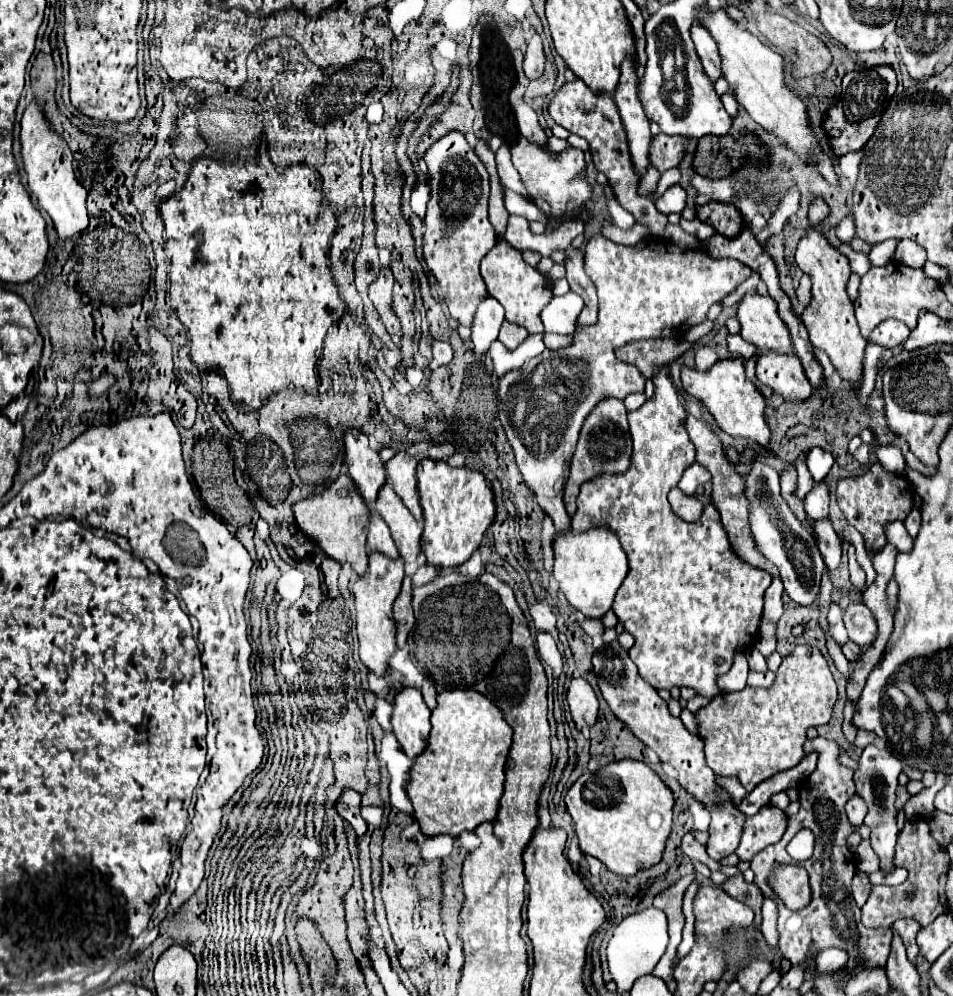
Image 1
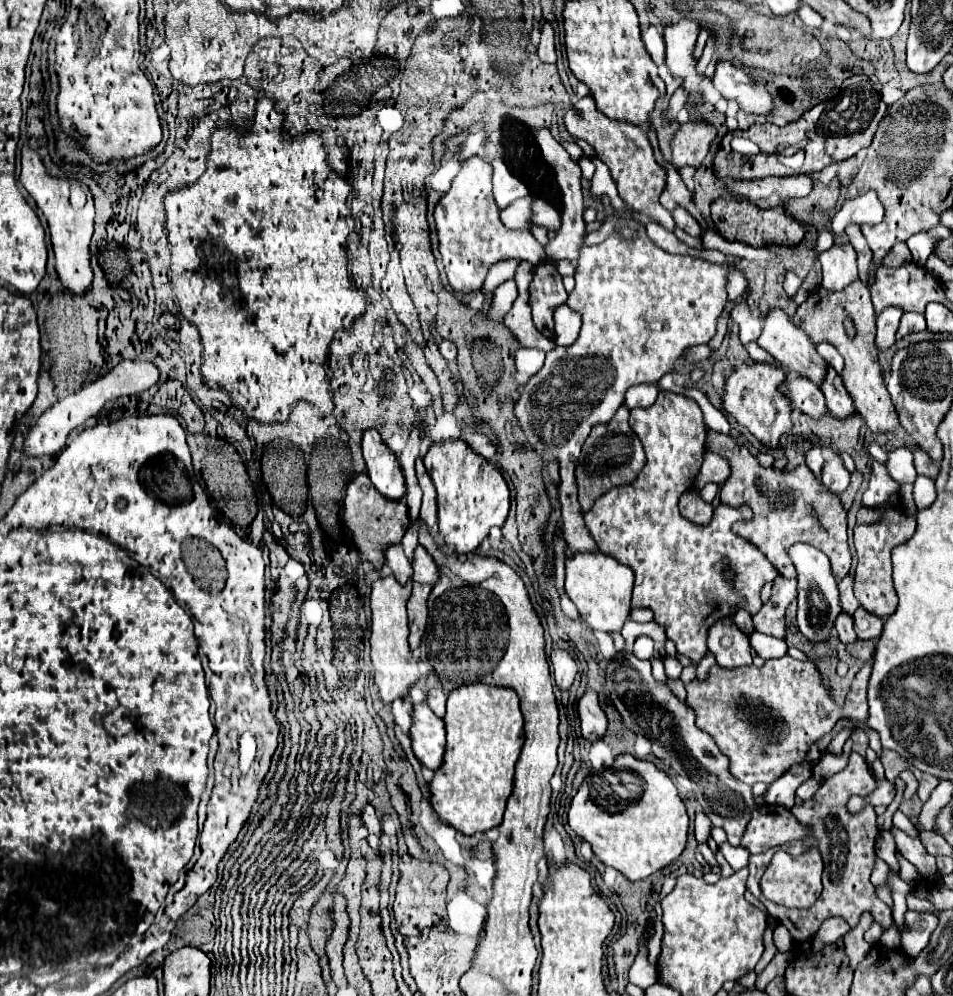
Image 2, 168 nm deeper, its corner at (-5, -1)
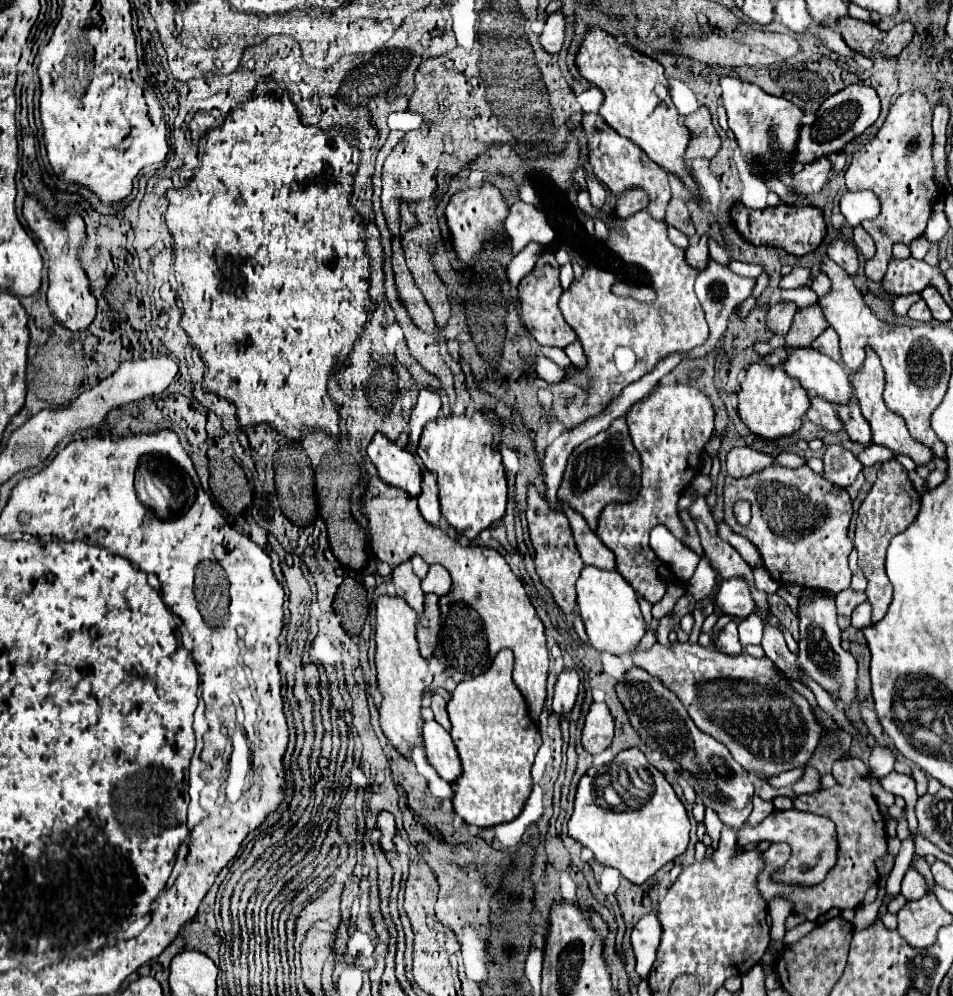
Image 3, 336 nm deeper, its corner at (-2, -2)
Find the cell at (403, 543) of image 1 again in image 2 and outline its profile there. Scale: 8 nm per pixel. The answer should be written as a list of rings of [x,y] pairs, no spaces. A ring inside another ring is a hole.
[[[418,545],[414,549],[412,569],[414,569],[412,581],[416,581],[416,583],[428,583],[428,585],[432,585],[438,579],[438,569],[434,565],[434,559],[428,555],[428,551],[422,545]]]

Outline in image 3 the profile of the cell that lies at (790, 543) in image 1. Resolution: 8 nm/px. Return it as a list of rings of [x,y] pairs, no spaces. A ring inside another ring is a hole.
[[[821,594],[817,600],[801,600],[801,640],[799,640],[799,652],[797,660],[803,672],[815,680],[823,690],[827,690],[833,698],[841,700],[845,706],[849,706],[857,694],[857,660],[851,652],[841,648],[841,630],[837,626],[837,614],[835,614],[835,600]]]

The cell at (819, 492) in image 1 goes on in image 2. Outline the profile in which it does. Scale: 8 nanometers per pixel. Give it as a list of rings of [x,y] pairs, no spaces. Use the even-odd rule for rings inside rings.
[[[834,455],[834,459],[824,465],[822,475],[820,475],[820,483],[832,495],[842,495],[846,491],[846,487],[850,483],[850,473],[846,471],[846,467],[842,465],[842,461],[840,461],[838,455]]]

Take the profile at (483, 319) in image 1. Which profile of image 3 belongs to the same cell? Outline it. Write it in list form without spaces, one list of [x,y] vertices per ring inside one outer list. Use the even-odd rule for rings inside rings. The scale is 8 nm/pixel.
[[[529,242],[529,244],[509,262],[509,266],[507,266],[507,276],[509,276],[509,282],[511,282],[511,288],[513,288],[513,290],[517,288],[521,276],[533,270],[533,266],[535,266],[535,262],[537,262],[537,258],[539,258],[541,254],[543,254],[543,246],[541,246],[539,242]]]

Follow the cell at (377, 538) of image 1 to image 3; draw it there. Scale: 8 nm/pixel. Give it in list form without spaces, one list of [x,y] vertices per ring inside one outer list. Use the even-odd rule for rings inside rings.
[[[407,560],[407,562],[399,564],[391,576],[393,576],[397,596],[401,596],[417,614],[421,614],[425,592],[421,590],[421,580],[419,580],[419,576],[415,576],[411,562]]]

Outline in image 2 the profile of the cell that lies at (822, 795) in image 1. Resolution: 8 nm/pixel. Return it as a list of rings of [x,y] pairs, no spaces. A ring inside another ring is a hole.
[[[850,753],[846,769],[842,769],[840,773],[824,779],[820,789],[814,793],[814,797],[810,801],[804,803],[804,807],[794,807],[792,809],[794,817],[804,827],[808,827],[806,839],[784,843],[778,849],[770,849],[770,851],[760,853],[760,855],[750,855],[750,865],[748,865],[750,877],[748,877],[748,883],[746,883],[748,891],[758,901],[762,901],[766,905],[768,915],[774,917],[778,923],[782,923],[790,931],[790,935],[796,943],[804,943],[806,939],[810,939],[820,929],[824,919],[836,917],[836,915],[842,917],[850,925],[850,929],[854,929],[860,921],[860,915],[868,911],[868,913],[872,913],[874,921],[882,925],[884,931],[890,929],[892,911],[886,903],[882,903],[874,895],[874,885],[870,883],[870,873],[872,873],[872,867],[874,867],[874,841],[876,841],[876,835],[878,835],[876,813],[874,813],[872,807],[868,807],[866,811],[862,811],[858,815],[850,815],[846,811],[846,803],[848,803],[850,795],[866,795],[870,791],[874,791],[874,787],[876,787],[876,781],[874,781],[864,757],[860,757],[858,753]],[[812,847],[818,849],[818,853],[822,855],[822,861],[824,861],[824,891],[820,895],[820,901],[816,901],[816,905],[812,905],[810,909],[802,909],[802,911],[770,903],[762,895],[758,883],[760,883],[760,877],[766,871],[772,855],[776,851],[786,851],[793,857],[797,857],[808,849],[812,849]]]

